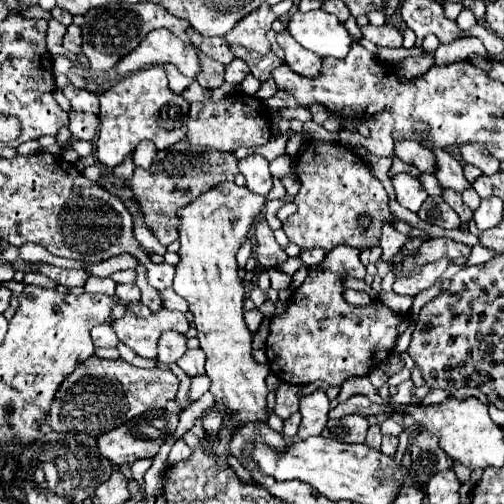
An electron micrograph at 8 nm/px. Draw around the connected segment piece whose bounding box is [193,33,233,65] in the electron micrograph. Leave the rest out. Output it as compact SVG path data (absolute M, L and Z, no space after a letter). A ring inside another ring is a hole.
M195 33L193 45L199 51L203 51L205 55L209 55L211 59L215 59L215 61L219 61L223 65L227 65L229 61L233 61L233 53L231 53L231 49L229 49L229 45L227 45L227 41L223 37L221 39L217 39L217 37L205 39L205 37L201 37L201 35Z

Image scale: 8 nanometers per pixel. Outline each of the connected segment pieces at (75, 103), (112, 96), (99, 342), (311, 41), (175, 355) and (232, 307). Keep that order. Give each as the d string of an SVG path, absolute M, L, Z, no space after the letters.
M67 85L63 89L65 97L71 101L71 109L75 111L89 111L89 113L97 113L99 111L99 99L93 91L87 89L77 89L73 85Z
M149 67L131 73L129 77L103 91L99 99L101 129L97 139L97 159L109 169L119 165L131 151L135 151L135 145L143 139L153 141L157 149L167 149L181 141L187 133L185 121L189 115L189 101L169 89L163 67Z
M111 323L97 325L97 327L91 331L91 339L93 339L93 345L95 345L95 347L117 347L117 343L119 343L119 339L117 339Z
M321 9L309 13L295 11L289 19L287 29L297 43L317 53L319 57L343 59L351 49L351 43L354 42L345 25L337 21L337 17Z
M169 331L169 333L163 333L163 335L161 335L161 341L159 341L159 355L157 355L157 359L159 359L161 363L169 365L169 363L177 361L185 351L187 351L185 335Z
M233 181L215 185L213 189L201 193L197 201L179 209L179 263L175 265L177 275L173 289L189 303L189 311L195 317L195 327L199 331L199 347L207 355L207 375L211 377L211 393L217 403L227 405L233 415L229 415L227 427L219 431L219 441L211 439L211 449L215 453L229 453L229 429L243 425L245 421L265 421L267 419L267 393L265 377L269 375L267 363L257 363L251 355L251 333L243 321L243 281L237 275L235 255L241 243L247 239L253 219L259 215L265 203L263 195L249 193L247 187L239 187Z

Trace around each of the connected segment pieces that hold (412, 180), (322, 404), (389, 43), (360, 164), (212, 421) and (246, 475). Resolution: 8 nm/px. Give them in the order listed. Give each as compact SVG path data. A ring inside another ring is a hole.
M399 173L395 175L393 179L393 187L395 187L395 195L397 195L397 201L407 207L409 211L417 213L419 207L423 205L423 201L427 199L427 193L425 189L421 187L419 179L417 177L411 177L407 173Z
M317 389L309 395L303 395L299 401L299 413L301 413L301 425L299 425L299 437L307 439L313 435L321 435L323 427L327 425L327 413L329 413L329 399L323 389Z
M385 23L381 27L375 25L363 25L359 27L361 35L369 41L373 41L375 45L383 45L383 47L401 47L403 45L403 35L397 27L393 27L391 23Z
M307 141L305 151L295 165L295 173L301 181L301 189L293 199L297 213L283 221L283 231L287 233L289 241L301 249L321 247L323 251L331 251L337 245L367 249L379 239L381 223L395 221L381 181L371 175L365 159L341 143ZM363 215L371 219L369 227L361 225Z
M210 411L206 418L203 420L203 427L207 433L217 437L218 431L222 425L223 415Z
M232 455L228 456L228 463L234 469L241 480L250 484L254 483L253 479L250 476L250 472L244 468L235 457Z

